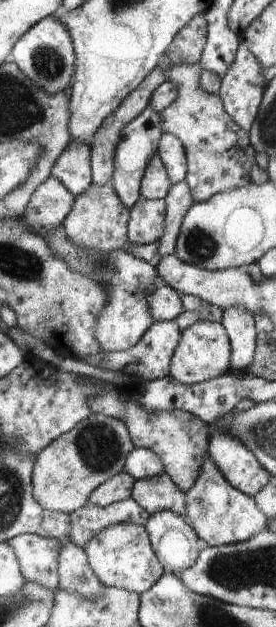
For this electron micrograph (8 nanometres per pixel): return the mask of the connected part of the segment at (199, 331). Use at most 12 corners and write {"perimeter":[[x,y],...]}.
{"perimeter":[[222,322],[183,331],[171,376],[196,385],[231,370]]}

